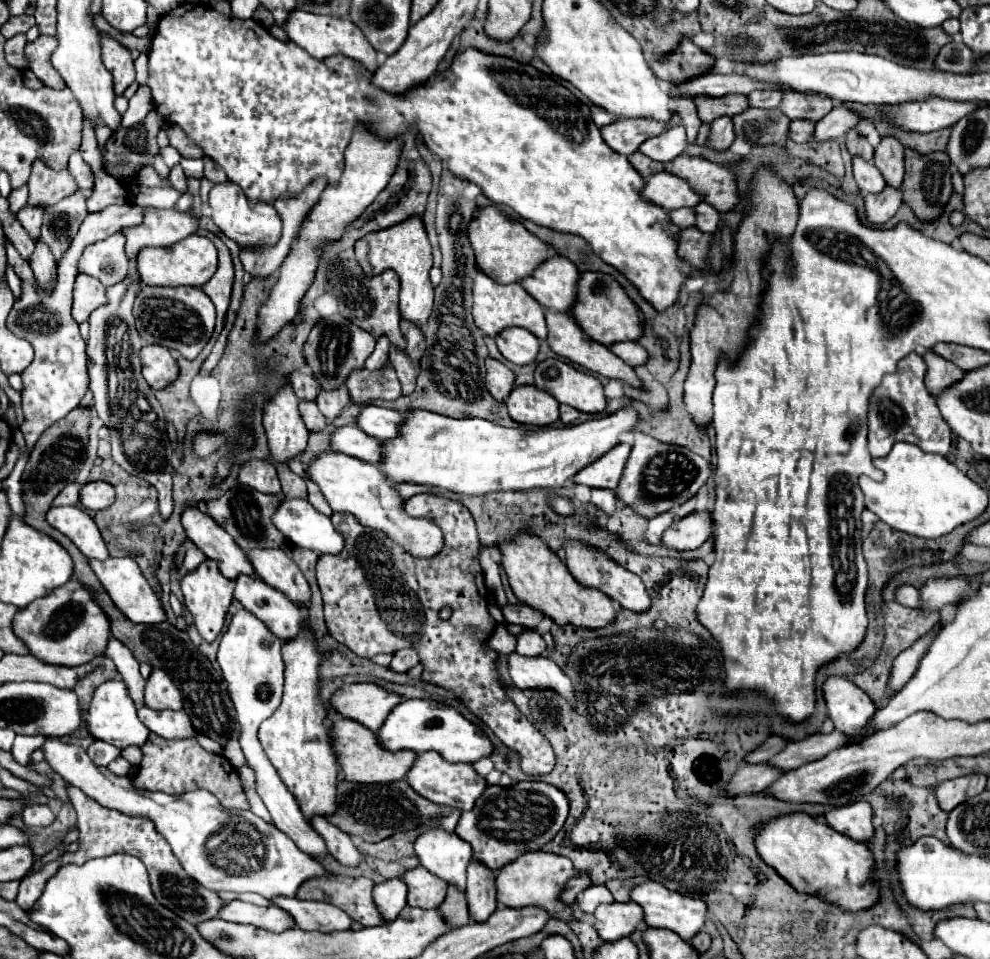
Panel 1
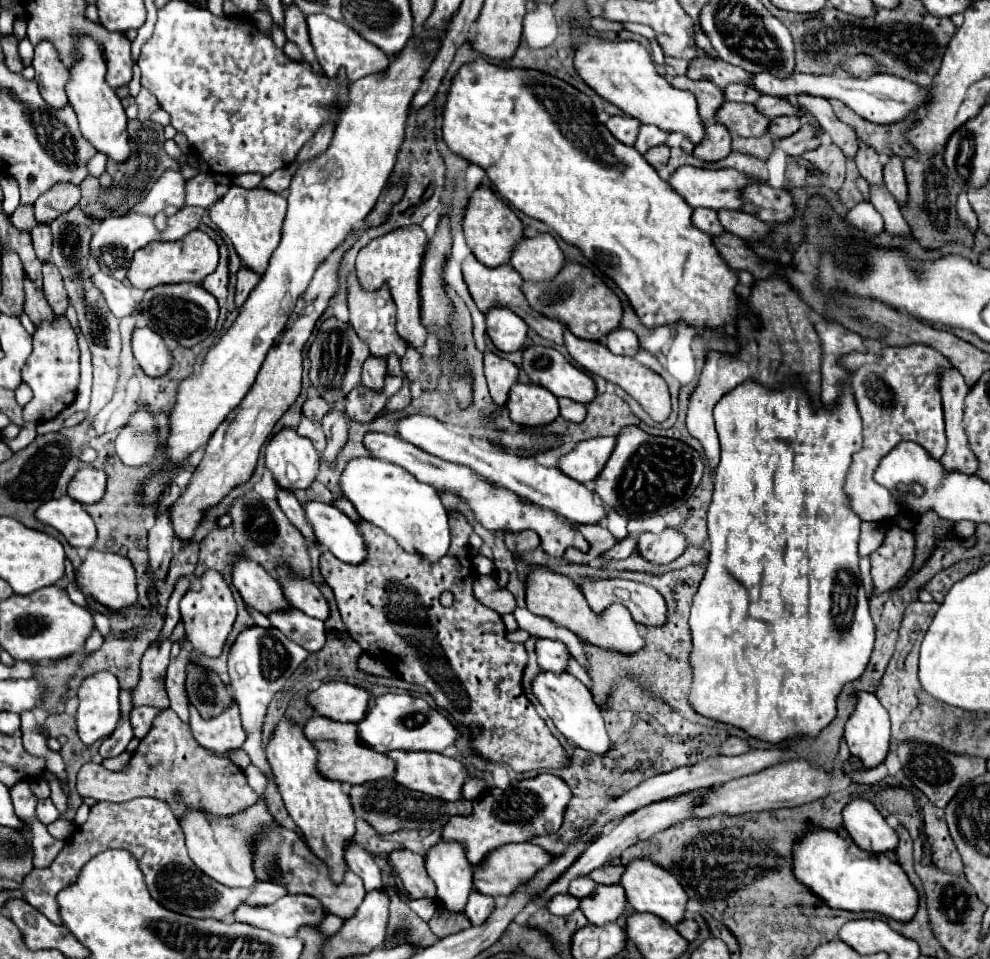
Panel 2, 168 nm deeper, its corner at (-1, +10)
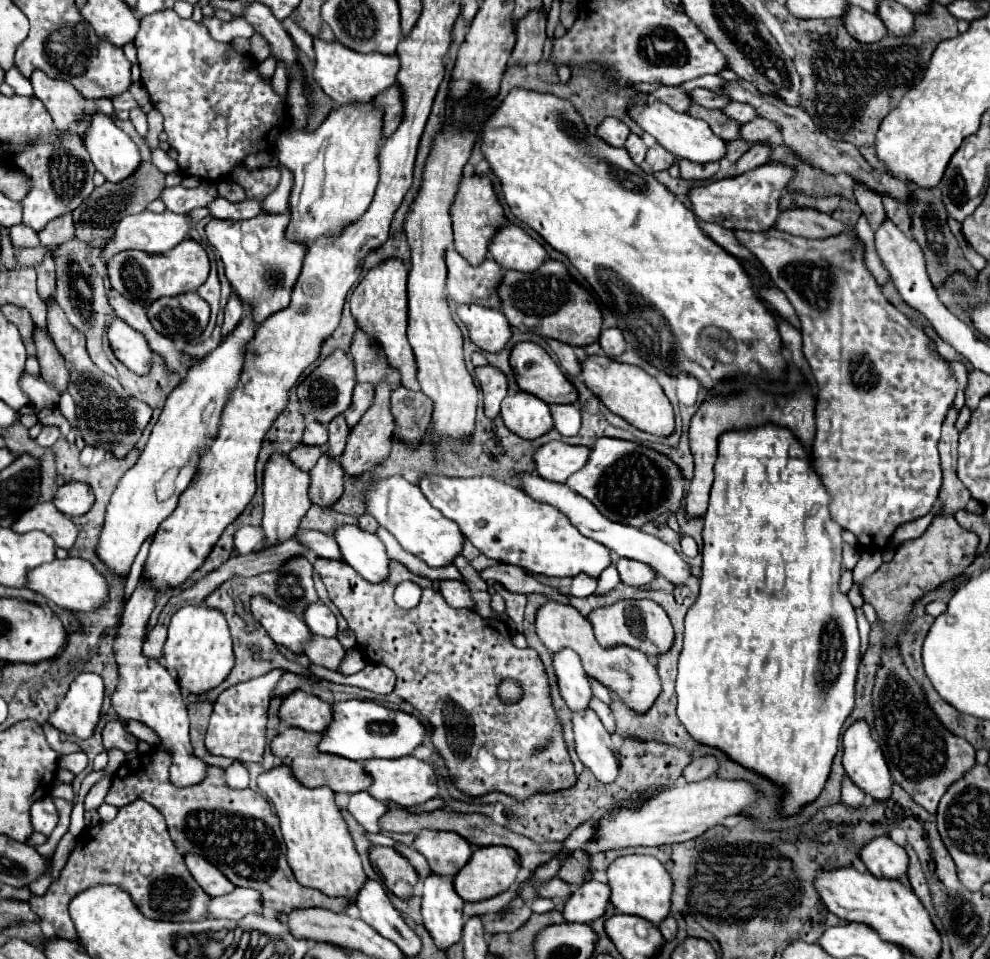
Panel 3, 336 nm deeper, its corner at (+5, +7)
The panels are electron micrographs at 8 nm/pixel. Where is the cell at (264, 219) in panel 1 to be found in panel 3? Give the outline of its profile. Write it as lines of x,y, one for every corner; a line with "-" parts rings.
261,210
249,220
219,220
211,218
205,226
207,240
217,248
225,274
233,284
237,296
249,302
255,312
255,320
261,324
273,312
289,306
291,288
301,272
301,262
305,258
305,248
293,248
285,238
285,226
289,224
287,214
269,214

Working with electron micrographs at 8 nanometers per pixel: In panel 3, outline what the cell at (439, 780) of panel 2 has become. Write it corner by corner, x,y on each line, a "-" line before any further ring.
371,758
365,762
365,770
373,778
373,784
369,786
369,794
381,802
391,800
399,806
419,806
427,800
435,798
439,792
435,772
431,772
431,764
417,760
417,758
397,758
397,760
383,760
383,758

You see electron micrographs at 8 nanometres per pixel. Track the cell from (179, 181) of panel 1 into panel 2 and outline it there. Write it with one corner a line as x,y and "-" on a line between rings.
199,173
197,177
187,181
187,205
197,205
203,209
209,209
213,203
219,201
217,183
211,175

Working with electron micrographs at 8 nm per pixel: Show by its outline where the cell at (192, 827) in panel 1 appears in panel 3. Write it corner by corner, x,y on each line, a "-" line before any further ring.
185,854
185,864
193,878
199,882
199,886
205,888
205,892
209,892
211,896
223,896
235,890
233,882
207,858
199,854

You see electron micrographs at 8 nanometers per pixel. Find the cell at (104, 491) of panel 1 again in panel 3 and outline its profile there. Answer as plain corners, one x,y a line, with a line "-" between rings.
65,482
59,486
53,504
67,516
81,516
93,506
95,498
87,482

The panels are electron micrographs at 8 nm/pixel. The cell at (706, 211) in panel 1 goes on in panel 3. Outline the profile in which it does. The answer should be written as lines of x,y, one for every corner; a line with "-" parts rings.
847,224
845,230
841,234
835,236
827,236
827,238
819,238
819,240
809,240
809,238
799,238
799,236
791,236
785,234
781,230
769,228
765,232
747,232
747,230
735,230
735,238
751,252
755,254
755,258
769,270
769,274
773,274
773,282
777,282
779,290
785,292
785,296
789,298
789,302
793,304
799,322
801,322
801,332
803,332
803,354
811,366
811,372
815,376
819,394
817,394
817,410
815,410
815,422
817,422
817,434
813,440
813,456
817,458
817,472
821,474
827,490
831,492
833,500
829,502
829,512
831,518
841,524
845,530
853,532
859,540
859,546
863,550
881,550
893,530
909,520
915,520
919,516
925,516
931,506
937,500
937,490
941,488
941,466
939,466
939,452
937,452
937,442
941,436
941,422
947,414
947,408
951,406
955,394
957,394
957,378
955,372
951,368
951,364
941,358
935,350
933,350
933,340
925,334
925,330
917,324
913,324
903,312
899,312
893,304
889,304
885,300
885,296
881,294
879,284
875,282
873,274
867,270
865,266
865,250
861,240
857,238
857,230
855,226

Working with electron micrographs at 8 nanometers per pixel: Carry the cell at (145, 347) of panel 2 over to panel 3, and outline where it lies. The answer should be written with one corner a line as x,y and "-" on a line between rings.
115,318
109,324
109,344
115,352
115,356
135,374
147,374
151,368
153,350
149,348
145,336
119,318

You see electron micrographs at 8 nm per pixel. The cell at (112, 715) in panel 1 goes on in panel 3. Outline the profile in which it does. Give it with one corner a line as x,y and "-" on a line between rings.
93,672
79,674
57,712
51,714
49,724
59,732
75,736
77,740
87,740
93,736
103,704
103,678

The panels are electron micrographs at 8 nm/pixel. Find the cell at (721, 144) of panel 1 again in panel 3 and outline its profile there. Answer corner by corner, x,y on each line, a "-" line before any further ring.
687,160
679,162
681,176
687,180
709,180
719,172
719,162
709,162
709,164
693,164

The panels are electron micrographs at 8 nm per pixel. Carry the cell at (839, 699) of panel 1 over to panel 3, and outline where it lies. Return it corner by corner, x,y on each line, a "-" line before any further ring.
865,720
853,722
843,734
843,768
847,776
873,798
889,798
893,780
881,746

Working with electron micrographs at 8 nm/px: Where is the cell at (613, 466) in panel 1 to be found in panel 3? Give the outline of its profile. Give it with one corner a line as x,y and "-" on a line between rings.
549,442
535,454
537,474
553,482
565,482
571,474
581,470
589,460
587,446
571,446
565,442

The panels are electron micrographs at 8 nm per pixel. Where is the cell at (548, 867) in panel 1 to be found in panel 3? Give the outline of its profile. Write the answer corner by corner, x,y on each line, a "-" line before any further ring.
479,846
475,848
471,860
459,870
459,874
453,880
455,892
465,902
481,902
485,898
493,898
505,890
517,880
517,872
521,870
519,854
509,846

